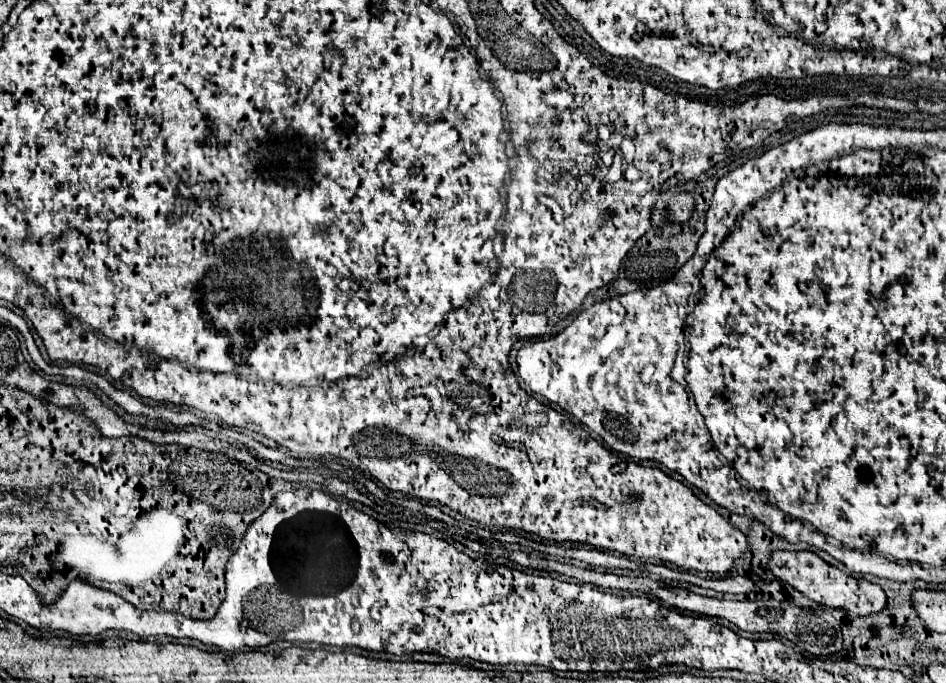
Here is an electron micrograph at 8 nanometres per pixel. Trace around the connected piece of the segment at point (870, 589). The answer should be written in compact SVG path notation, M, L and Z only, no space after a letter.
M774 550L768 560L768 570L782 582L794 586L798 592L808 596L810 600L828 606L828 608L844 608L850 614L866 616L880 612L886 606L884 590L878 584L868 582L866 578L854 578L844 574L840 568L830 566L812 550Z

